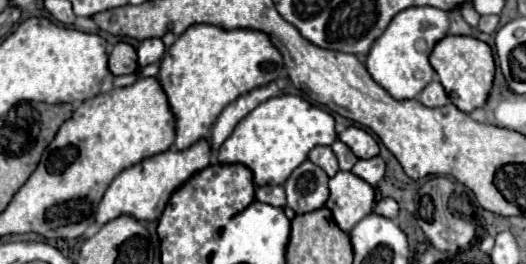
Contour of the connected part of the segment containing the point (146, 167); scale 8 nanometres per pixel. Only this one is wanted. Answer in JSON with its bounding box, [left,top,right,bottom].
[96,139,212,225]

